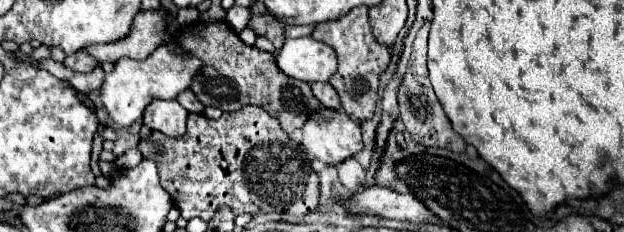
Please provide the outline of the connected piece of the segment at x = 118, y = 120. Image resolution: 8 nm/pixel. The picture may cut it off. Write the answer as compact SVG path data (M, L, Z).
M176 42L160 44L146 60L122 58L116 62L116 68L106 74L104 84L100 88L100 100L108 110L110 120L118 128L130 128L136 120L140 120L144 108L150 104L152 98L176 98L182 90L190 86L190 80L198 72L202 62L182 50L176 50L180 50Z

